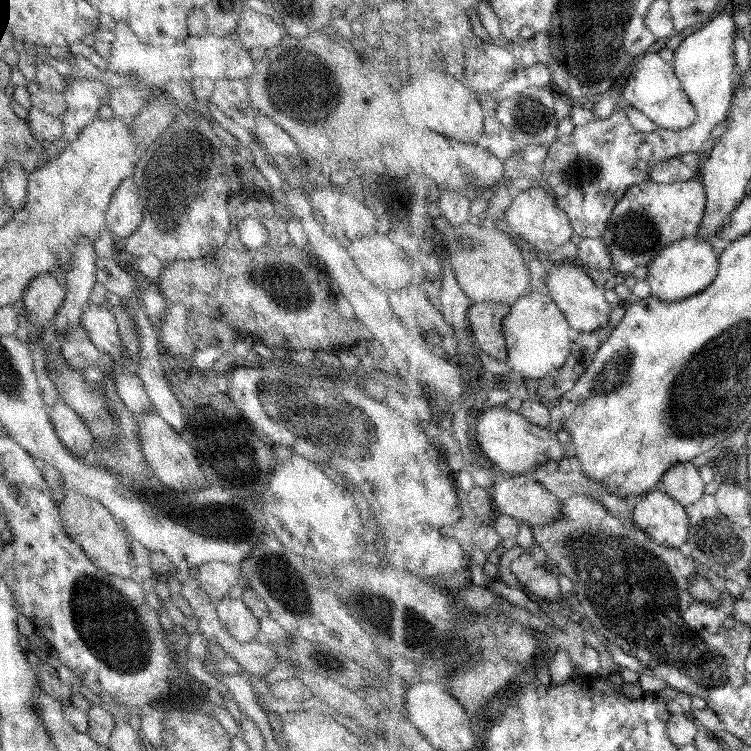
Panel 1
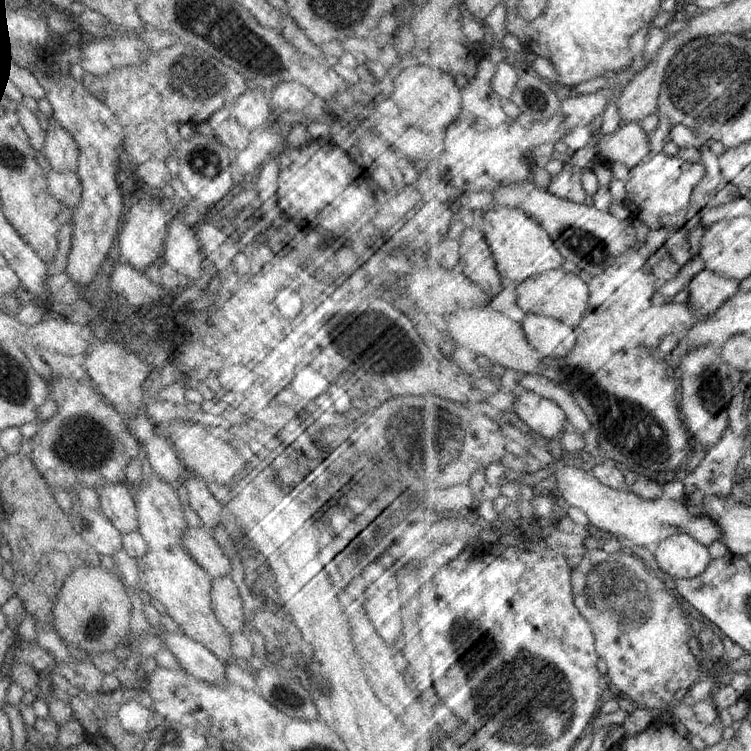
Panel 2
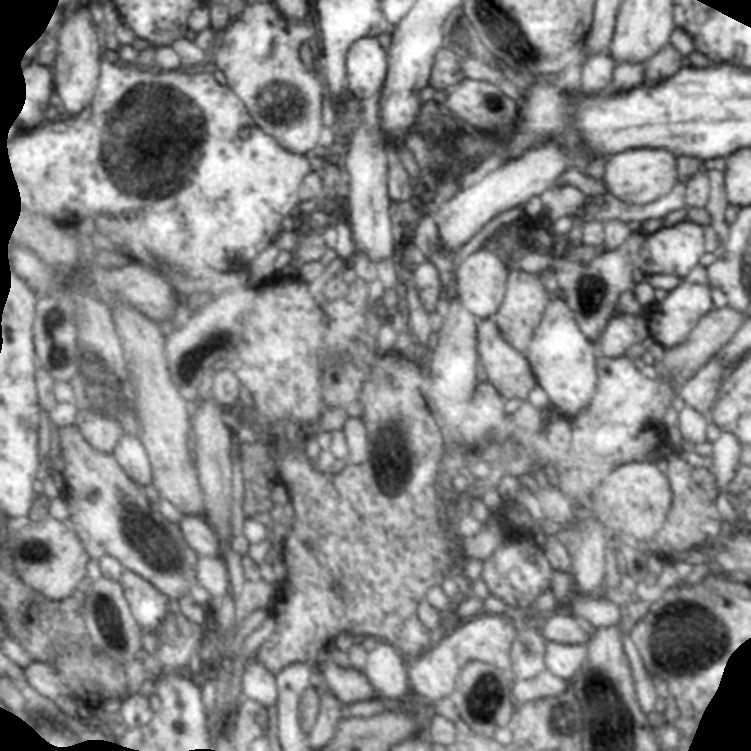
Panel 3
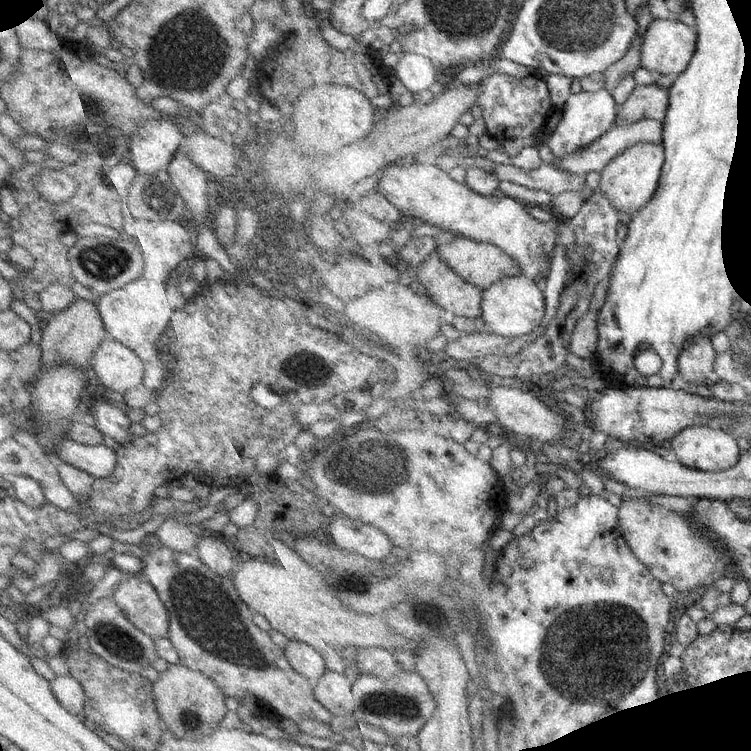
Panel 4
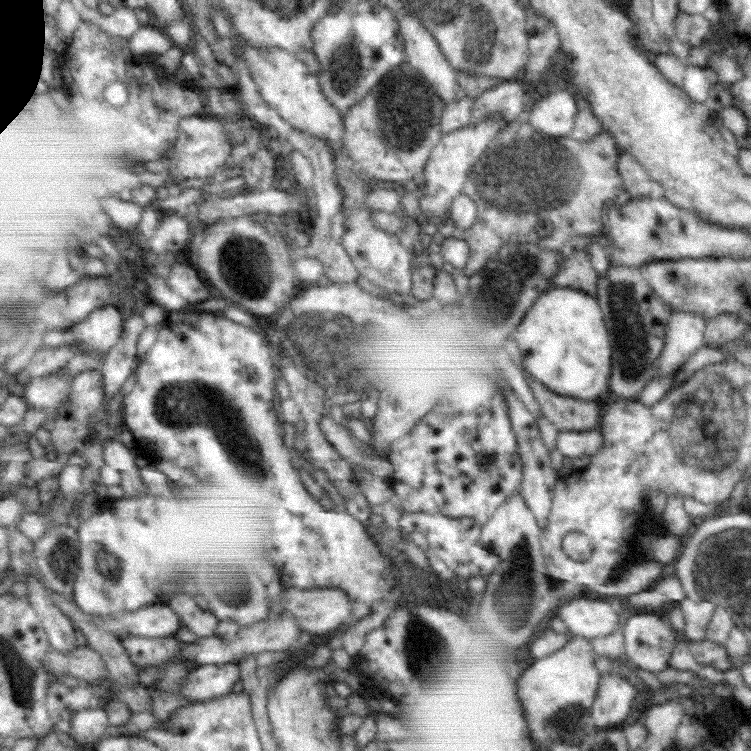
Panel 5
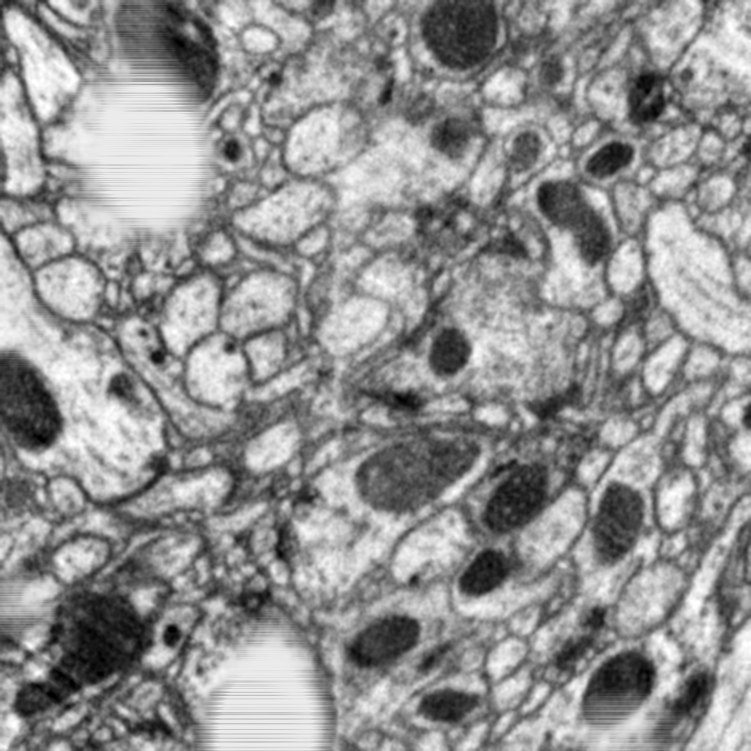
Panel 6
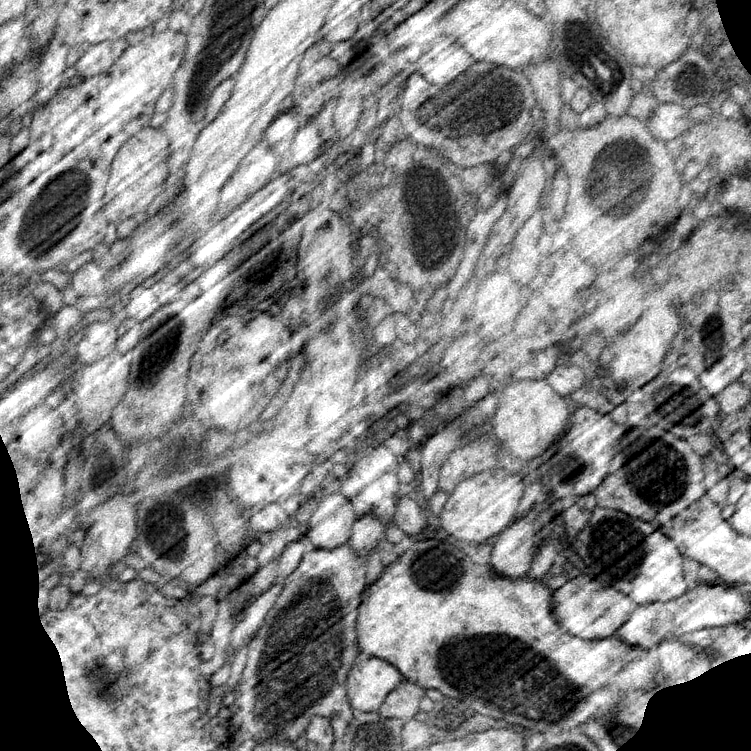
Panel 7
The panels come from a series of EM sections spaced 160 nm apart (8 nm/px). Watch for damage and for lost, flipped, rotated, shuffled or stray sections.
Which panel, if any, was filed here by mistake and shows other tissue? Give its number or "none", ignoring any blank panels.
5

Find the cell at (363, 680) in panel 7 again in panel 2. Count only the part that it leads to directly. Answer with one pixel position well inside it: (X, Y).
(683, 556)

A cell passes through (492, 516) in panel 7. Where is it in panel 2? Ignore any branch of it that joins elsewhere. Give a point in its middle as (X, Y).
(552, 337)

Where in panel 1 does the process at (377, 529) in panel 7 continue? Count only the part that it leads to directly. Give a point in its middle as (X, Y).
(576, 483)

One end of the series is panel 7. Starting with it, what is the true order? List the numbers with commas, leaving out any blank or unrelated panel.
7, 1, 6, 4, 3, 2

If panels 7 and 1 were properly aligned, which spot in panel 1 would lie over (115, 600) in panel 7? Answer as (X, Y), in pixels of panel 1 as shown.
(483, 716)

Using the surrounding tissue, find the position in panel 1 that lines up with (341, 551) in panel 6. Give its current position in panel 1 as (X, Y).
(401, 508)

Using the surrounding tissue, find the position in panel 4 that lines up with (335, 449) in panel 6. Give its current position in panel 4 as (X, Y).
(429, 418)

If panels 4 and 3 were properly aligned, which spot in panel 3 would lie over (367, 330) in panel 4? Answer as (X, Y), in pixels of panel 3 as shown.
(434, 423)

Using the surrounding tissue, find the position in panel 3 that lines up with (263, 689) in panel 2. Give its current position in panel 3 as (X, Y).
(42, 371)

